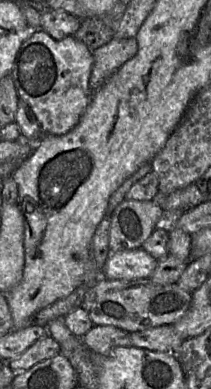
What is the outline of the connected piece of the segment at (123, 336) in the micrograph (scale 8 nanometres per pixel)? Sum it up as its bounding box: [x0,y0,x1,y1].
[82,325,132,355]

